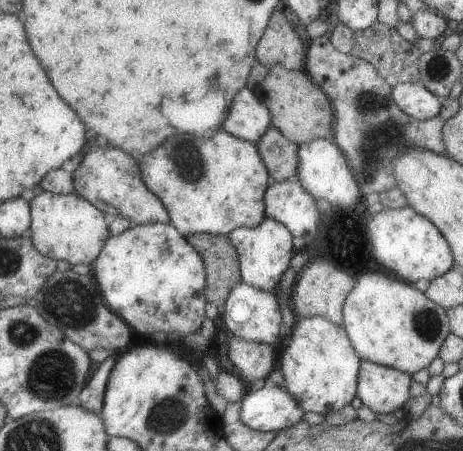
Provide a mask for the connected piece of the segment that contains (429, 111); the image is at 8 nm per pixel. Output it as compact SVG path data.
M420 81L399 83L392 88L391 98L396 105L417 120L429 120L441 112L443 97L428 91Z

